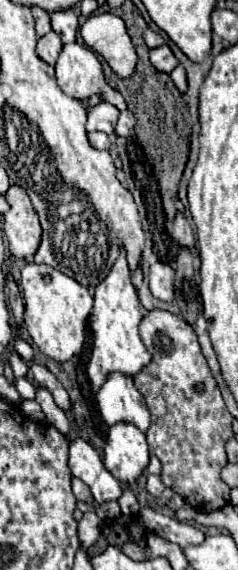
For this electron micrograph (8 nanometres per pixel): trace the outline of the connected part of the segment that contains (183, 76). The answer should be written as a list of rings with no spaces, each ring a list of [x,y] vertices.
[[[177,65],[173,71],[171,71],[171,79],[175,83],[175,87],[185,93],[187,91],[187,73],[185,73],[185,67],[183,65]]]

